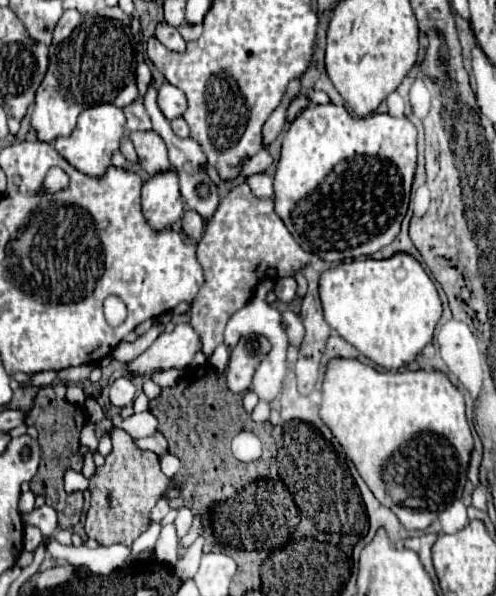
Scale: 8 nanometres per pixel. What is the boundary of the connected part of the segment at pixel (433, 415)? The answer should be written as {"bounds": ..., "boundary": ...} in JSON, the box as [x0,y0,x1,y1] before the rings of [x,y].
{"bounds":[319,357,473,529],"boundary":[[[335,357],[327,363],[319,415],[357,467],[373,495],[389,507],[405,529],[427,529],[447,505],[461,499],[473,437],[465,419],[463,393],[443,371],[387,371],[359,359]]]}

